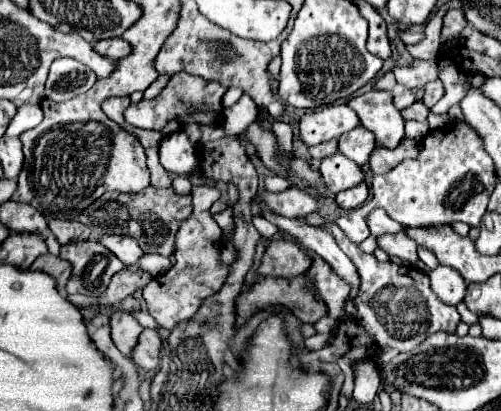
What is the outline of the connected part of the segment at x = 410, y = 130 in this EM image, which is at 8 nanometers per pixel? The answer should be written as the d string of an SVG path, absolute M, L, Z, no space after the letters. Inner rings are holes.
M407 122L405 124L405 138L425 138L429 134L429 124L421 124L421 122Z

